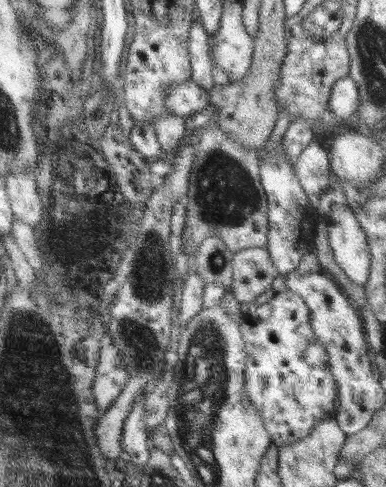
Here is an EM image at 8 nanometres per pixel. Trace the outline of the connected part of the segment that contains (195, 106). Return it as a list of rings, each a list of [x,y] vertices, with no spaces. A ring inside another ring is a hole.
[[[192,78],[164,90],[164,105],[175,116],[206,112],[209,100],[209,89],[200,87]]]

